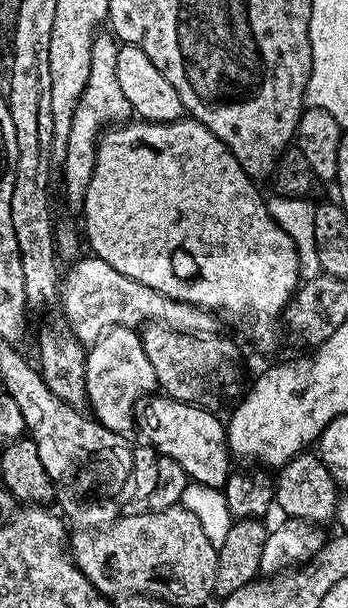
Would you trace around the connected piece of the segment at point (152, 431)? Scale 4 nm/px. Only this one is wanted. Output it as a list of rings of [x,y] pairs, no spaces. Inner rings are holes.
[[[164,394],[150,395],[147,403],[145,413],[142,416],[140,413],[139,424],[141,420],[142,434],[158,448],[158,453],[179,462],[192,483],[224,489],[231,475],[226,425],[222,421],[220,424],[210,409],[184,404]]]

